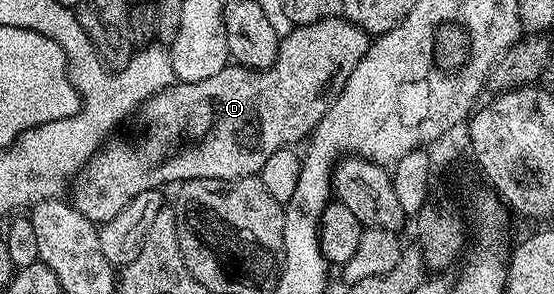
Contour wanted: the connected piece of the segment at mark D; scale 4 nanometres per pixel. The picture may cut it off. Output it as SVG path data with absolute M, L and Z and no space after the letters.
M335 16L324 18L311 24L294 26L286 37L279 39L278 53L269 68L243 68L240 64L231 63L220 70L220 74L204 78L204 82L175 82L160 90L137 109L136 117L142 129L131 140L111 139L103 144L97 154L78 171L78 175L73 177L74 208L84 214L84 218L101 226L116 218L116 214L120 214L120 210L124 210L124 206L128 206L136 194L144 194L144 190L162 190L165 184L177 185L187 180L235 180L258 176L272 154L309 137L330 107L330 101L348 82L348 74L356 70L356 62L364 58L371 43L367 32L351 20L341 20Z

